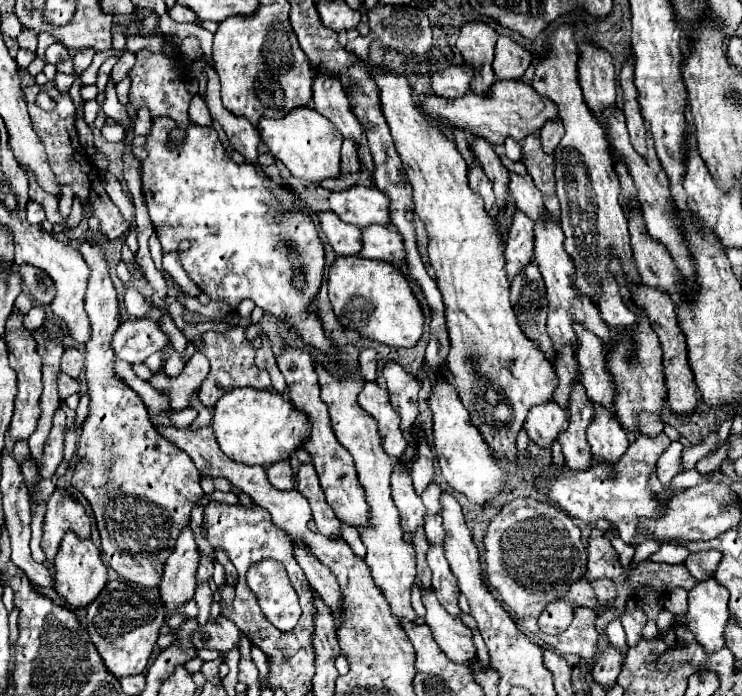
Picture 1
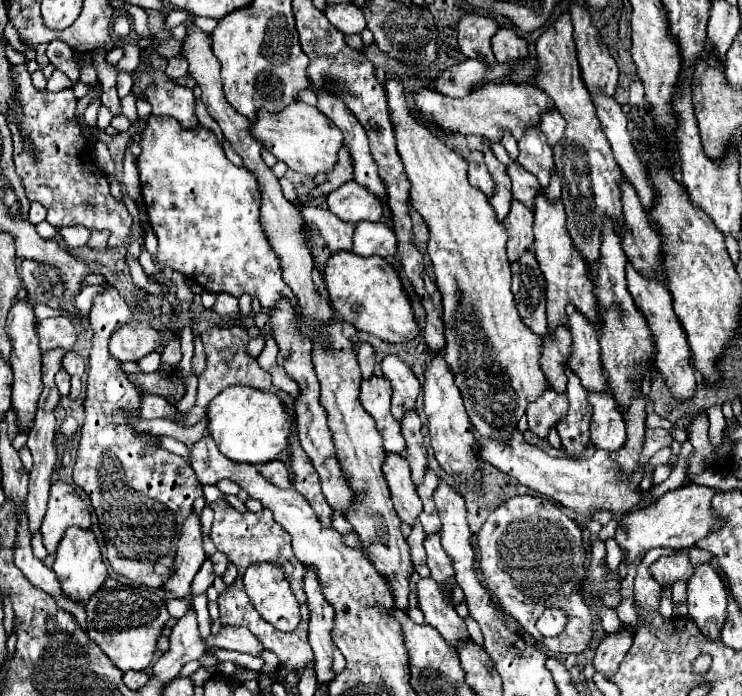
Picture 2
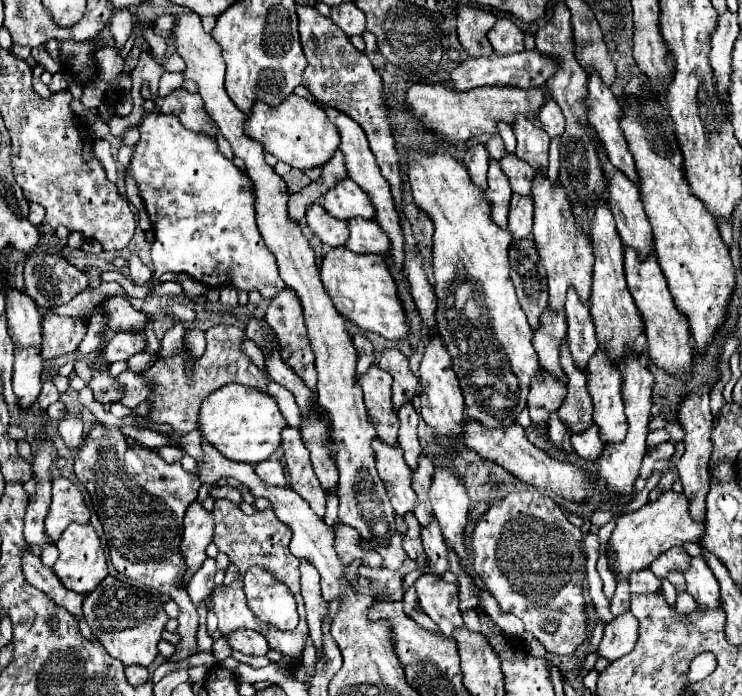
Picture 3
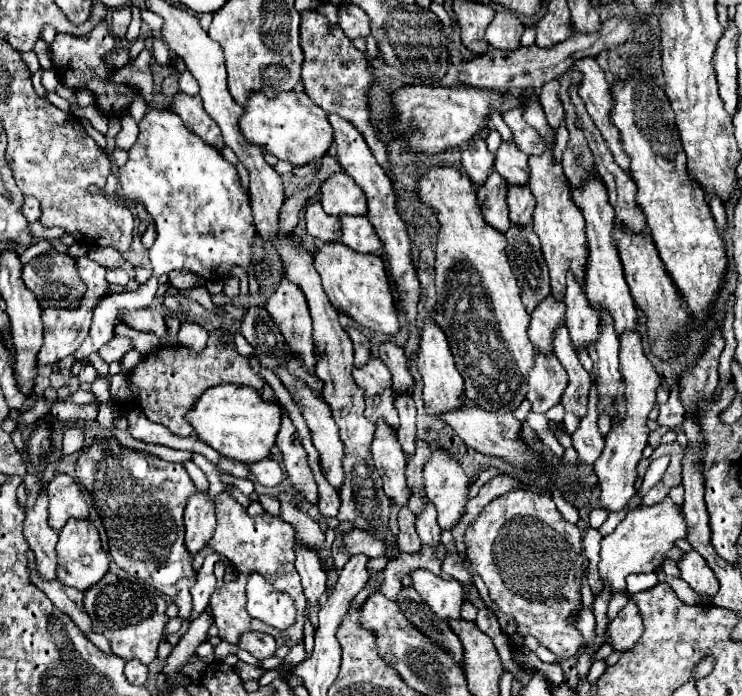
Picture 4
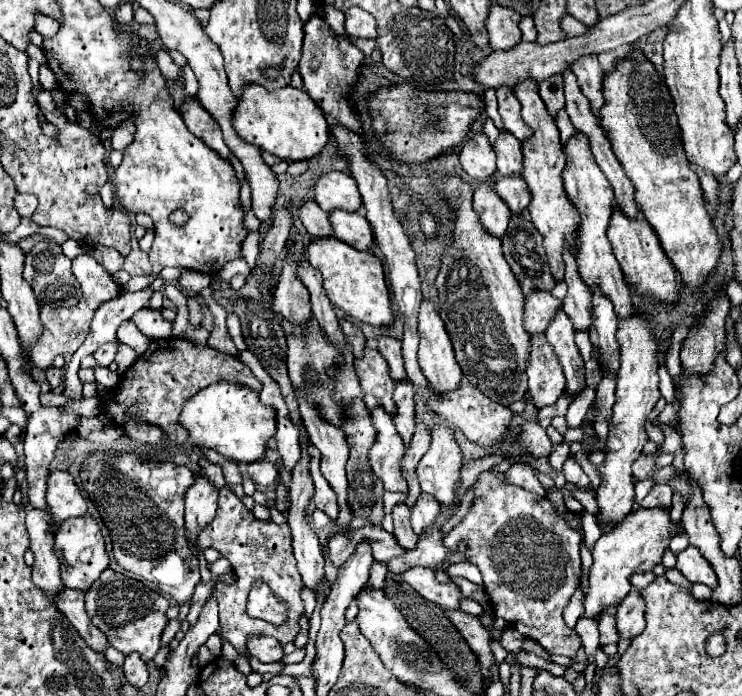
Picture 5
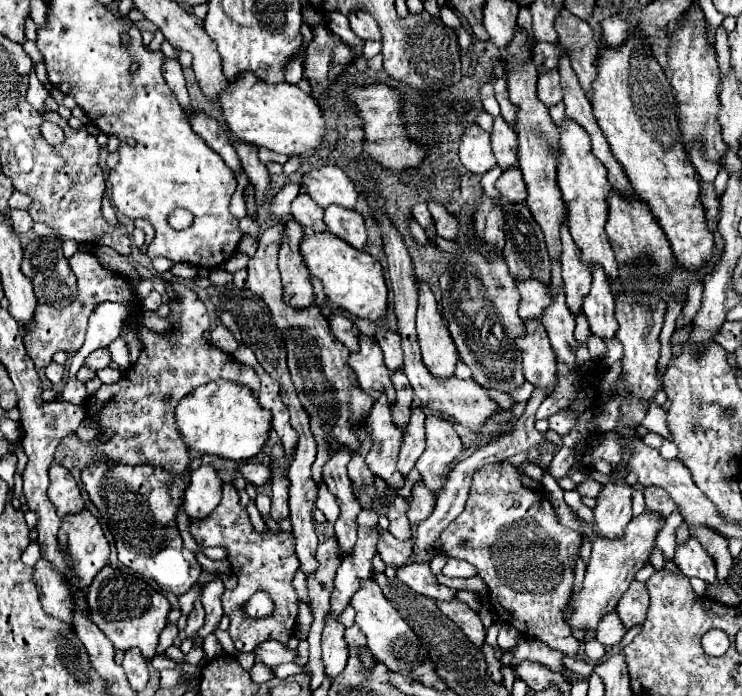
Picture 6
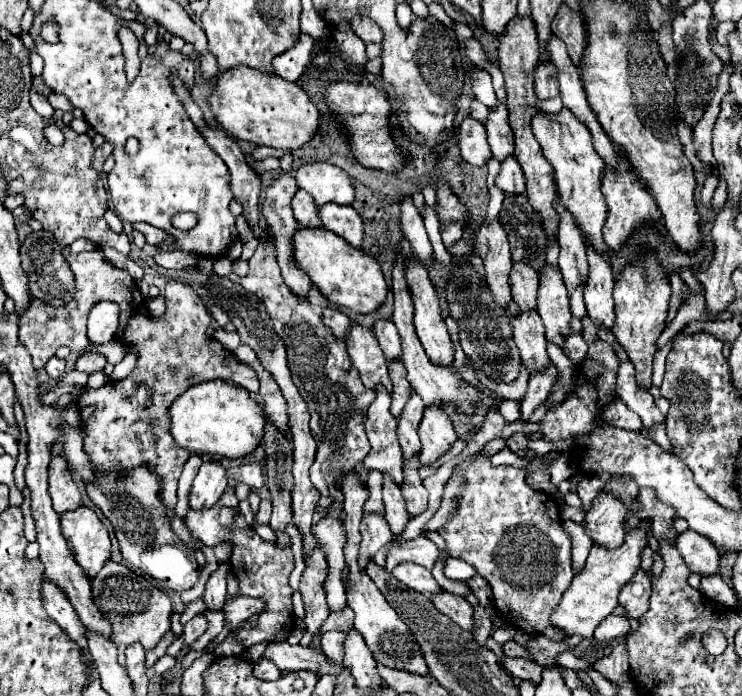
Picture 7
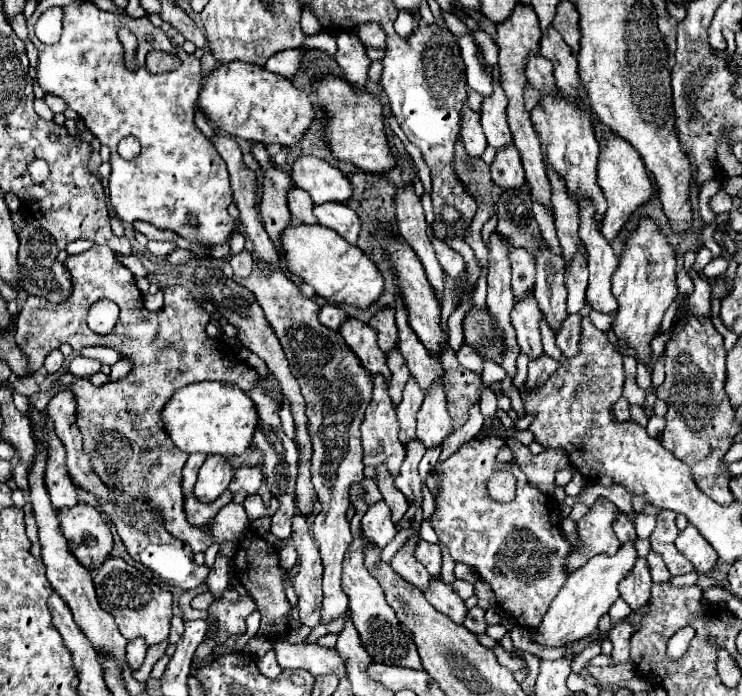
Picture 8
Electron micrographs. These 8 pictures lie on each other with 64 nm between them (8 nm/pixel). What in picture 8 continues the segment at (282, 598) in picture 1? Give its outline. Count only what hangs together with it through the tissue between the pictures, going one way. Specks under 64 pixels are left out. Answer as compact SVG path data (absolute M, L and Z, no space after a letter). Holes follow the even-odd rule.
M228 588L220 600L214 600L208 608L208 632L204 642L216 640L216 646L222 646L230 636L246 634L244 620L250 612L256 610L256 604L250 596L240 596L234 588Z

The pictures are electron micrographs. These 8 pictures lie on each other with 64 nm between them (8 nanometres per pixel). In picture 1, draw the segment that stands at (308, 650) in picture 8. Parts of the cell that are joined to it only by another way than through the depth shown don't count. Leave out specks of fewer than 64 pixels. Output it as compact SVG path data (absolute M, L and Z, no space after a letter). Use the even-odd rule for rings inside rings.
M218 616L216 624L206 624L204 628L198 628L194 632L194 644L198 650L202 648L212 648L220 652L228 652L232 648L240 648L240 638L242 632L228 620Z

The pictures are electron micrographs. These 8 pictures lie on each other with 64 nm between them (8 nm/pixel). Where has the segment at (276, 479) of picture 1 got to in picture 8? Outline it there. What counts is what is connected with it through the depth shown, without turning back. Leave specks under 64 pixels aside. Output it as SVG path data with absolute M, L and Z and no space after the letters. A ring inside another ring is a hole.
M244 466L244 468L238 468L234 472L234 478L230 482L230 490L232 492L244 490L248 494L256 494L260 488L260 482L262 482L260 470L256 466Z

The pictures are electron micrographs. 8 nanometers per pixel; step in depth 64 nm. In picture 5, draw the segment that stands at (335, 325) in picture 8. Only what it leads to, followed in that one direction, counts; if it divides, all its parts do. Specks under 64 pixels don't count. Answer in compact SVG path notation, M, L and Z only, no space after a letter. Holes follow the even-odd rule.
M340 320L340 330L344 332L344 338L348 340L348 344L350 344L354 356L360 358L360 356L362 356L362 350L364 350L364 344L366 344L366 338L364 338L364 334L360 332L360 328L354 326L354 324L348 322L348 320Z

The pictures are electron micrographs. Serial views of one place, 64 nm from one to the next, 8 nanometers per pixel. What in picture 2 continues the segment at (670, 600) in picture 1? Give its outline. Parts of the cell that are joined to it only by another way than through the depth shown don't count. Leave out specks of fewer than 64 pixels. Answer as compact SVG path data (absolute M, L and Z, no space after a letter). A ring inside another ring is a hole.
M676 580L676 582L672 584L672 598L674 598L674 604L687 600L687 588L684 580Z

